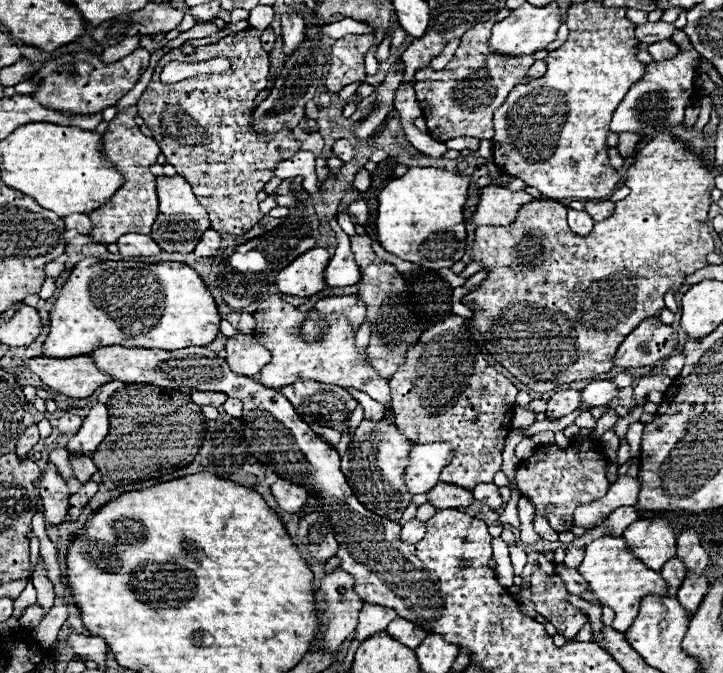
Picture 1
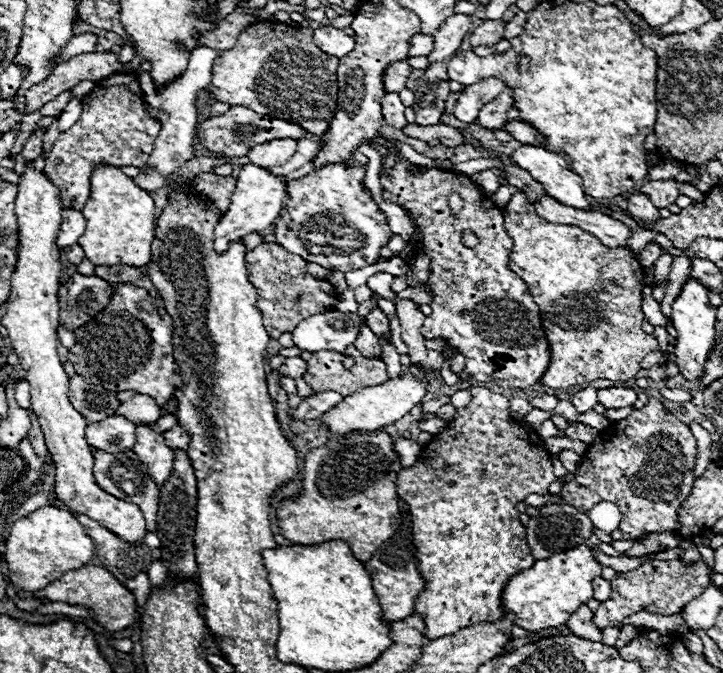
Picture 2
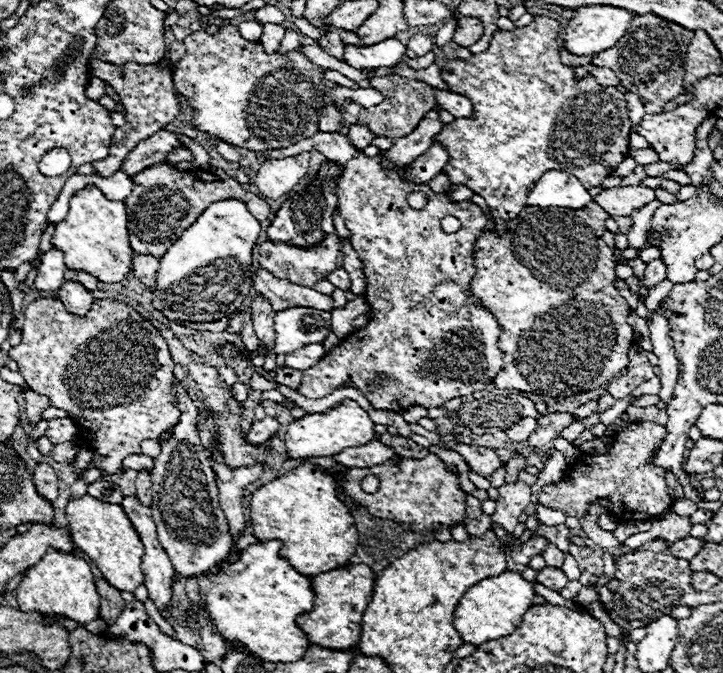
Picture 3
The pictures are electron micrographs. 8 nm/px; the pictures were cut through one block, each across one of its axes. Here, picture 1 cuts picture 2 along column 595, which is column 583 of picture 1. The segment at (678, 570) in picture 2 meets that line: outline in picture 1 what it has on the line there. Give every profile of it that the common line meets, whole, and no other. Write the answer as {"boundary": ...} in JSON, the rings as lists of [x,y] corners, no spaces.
{"boundary":[[[538,570],[530,576],[530,588],[532,588],[532,602],[536,606],[536,612],[542,614],[564,638],[574,638],[578,630],[582,628],[582,622],[586,622],[586,612],[580,608],[574,608],[568,604],[566,588],[562,580],[554,574],[552,578]]]}

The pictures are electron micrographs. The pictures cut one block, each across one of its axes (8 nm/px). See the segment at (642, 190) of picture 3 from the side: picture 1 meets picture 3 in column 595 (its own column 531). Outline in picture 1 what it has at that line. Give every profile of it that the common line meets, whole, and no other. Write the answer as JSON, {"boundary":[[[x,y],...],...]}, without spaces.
{"boundary":[[[490,184],[490,186],[480,188],[478,204],[470,220],[474,226],[484,226],[484,224],[486,226],[506,226],[516,218],[518,208],[532,200],[534,198],[526,194],[524,190],[510,192],[506,188]]]}

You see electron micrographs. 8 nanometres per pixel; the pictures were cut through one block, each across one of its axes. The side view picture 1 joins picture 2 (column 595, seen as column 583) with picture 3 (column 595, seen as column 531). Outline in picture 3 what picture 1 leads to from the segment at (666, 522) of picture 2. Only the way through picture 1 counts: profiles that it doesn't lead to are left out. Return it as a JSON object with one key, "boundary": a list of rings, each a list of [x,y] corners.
{"boundary":[[[632,422],[616,434],[616,442],[604,456],[582,454],[572,464],[566,476],[558,484],[548,484],[540,490],[538,502],[550,510],[558,510],[566,516],[584,518],[588,504],[606,498],[610,502],[610,514],[616,522],[630,520],[652,520],[672,506],[672,498],[666,494],[664,468],[652,466],[654,448],[666,436],[666,428],[654,422]]]}

